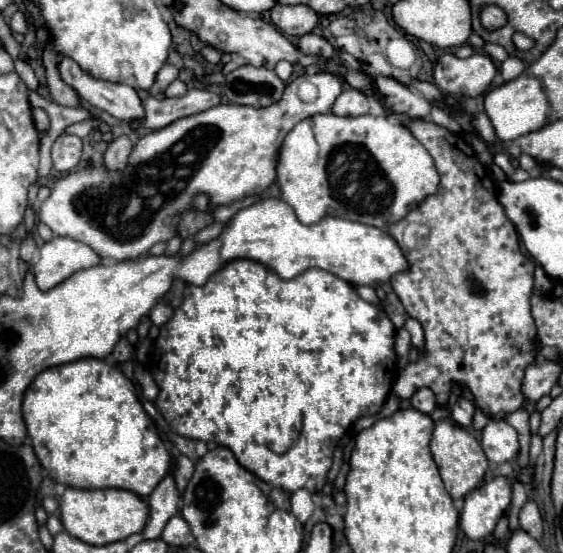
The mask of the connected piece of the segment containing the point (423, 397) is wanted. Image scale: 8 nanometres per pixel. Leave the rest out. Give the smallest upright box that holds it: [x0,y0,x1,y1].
[410,389,436,413]

